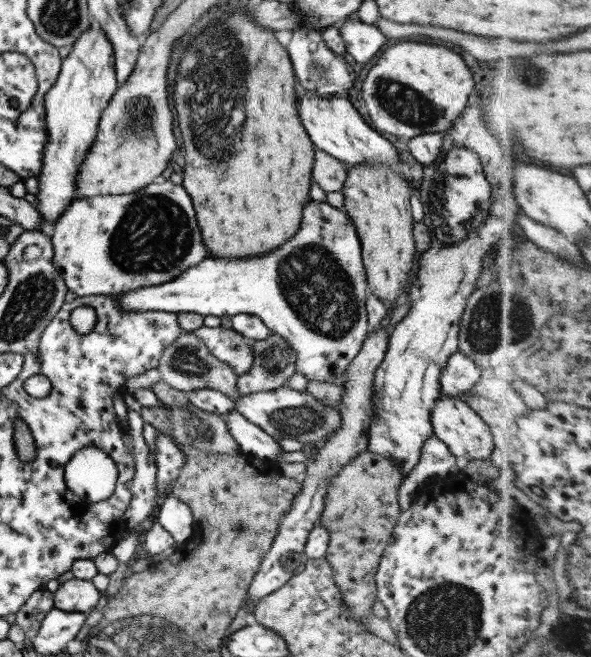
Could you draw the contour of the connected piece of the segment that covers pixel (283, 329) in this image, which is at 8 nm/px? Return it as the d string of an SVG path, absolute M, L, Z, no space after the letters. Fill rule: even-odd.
M313 203L307 204L303 208L303 218L301 218L301 226L297 230L297 234L285 242L285 246L261 256L261 258L249 258L249 260L201 260L197 266L191 266L187 268L185 272L179 274L176 278L173 278L170 282L163 282L158 285L151 285L145 287L139 287L137 289L128 290L124 293L119 293L115 297L117 298L117 304L121 310L129 310L129 312L162 312L162 313L195 313L201 316L233 316L235 314L250 314L259 318L261 322L270 330L271 333L277 334L284 339L286 344L293 350L297 356L295 357L295 373L303 375L307 381L317 382L329 382L333 378L337 378L337 374L341 374L343 370L346 370L351 359L359 352L361 343L365 340L368 331L367 317L365 317L365 301L367 290L367 283L365 277L365 270L361 261L361 243L355 232L355 226L351 222L351 218L347 217L345 212L341 209L332 208L329 204Z

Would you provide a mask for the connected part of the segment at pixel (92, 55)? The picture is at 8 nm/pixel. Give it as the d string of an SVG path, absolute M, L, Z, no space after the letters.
M95 20L90 21L89 28L73 42L68 55L62 59L59 74L53 86L45 92L43 97L46 142L41 156L41 167L37 174L37 193L34 210L39 214L40 232L49 232L51 225L61 217L67 206L75 198L75 182L86 154L89 153L97 135L97 122L101 111L111 100L113 92L119 87L114 75L114 54L111 43L101 32Z

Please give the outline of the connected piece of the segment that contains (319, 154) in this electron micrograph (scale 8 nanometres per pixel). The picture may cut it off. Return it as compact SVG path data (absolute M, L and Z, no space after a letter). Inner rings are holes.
M321 150L314 151L311 177L313 177L313 182L324 193L340 192L348 170L349 166L337 161L337 158L332 158Z

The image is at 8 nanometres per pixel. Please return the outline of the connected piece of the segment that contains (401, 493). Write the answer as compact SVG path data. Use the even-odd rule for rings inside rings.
M433 436L421 445L419 460L413 469L402 478L397 491L399 509L407 510L413 502L415 489L422 481L432 475L446 476L457 473L454 456L447 450L445 443Z

